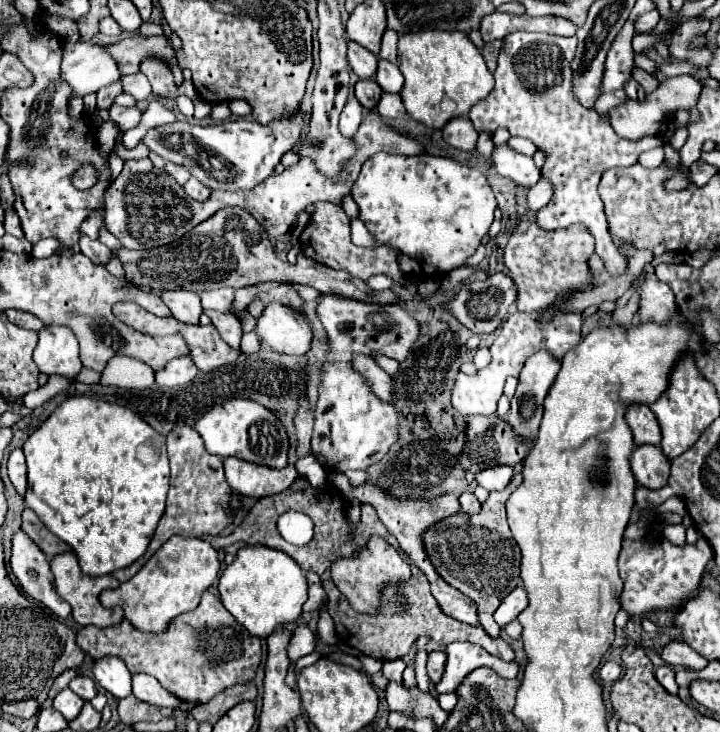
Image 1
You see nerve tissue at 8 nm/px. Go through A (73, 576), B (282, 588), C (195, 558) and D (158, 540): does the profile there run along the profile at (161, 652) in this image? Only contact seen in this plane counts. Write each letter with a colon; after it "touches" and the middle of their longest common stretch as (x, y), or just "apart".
A: touches (102, 627)
B: touches (237, 620)
C: touches (169, 623)
D: apart

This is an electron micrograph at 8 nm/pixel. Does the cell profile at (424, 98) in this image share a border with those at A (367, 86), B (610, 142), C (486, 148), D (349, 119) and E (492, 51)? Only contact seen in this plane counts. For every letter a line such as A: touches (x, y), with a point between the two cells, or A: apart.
A: apart
B: touches (477, 103)
C: touches (476, 142)
D: apart
E: touches (485, 63)

